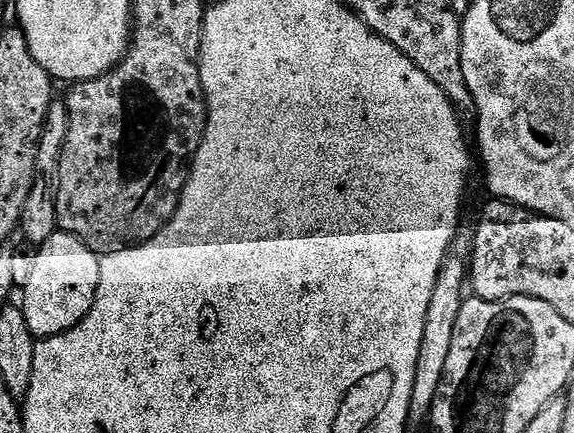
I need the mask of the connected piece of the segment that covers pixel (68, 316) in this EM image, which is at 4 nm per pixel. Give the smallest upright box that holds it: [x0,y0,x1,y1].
[23,231,101,339]

